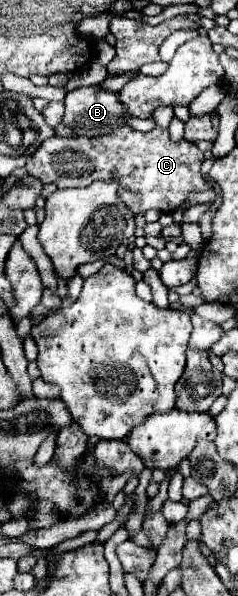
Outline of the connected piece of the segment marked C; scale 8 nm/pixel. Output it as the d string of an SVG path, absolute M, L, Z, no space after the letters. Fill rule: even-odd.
M120 127L118 131L102 137L52 137L46 139L34 155L28 157L26 171L44 183L54 183L58 189L86 187L96 179L116 177L120 183L120 197L134 209L134 215L148 209L174 211L192 191L206 191L208 185L200 175L204 161L202 151L188 143L172 143L168 129L156 127L148 133ZM114 171L114 175L112 175Z

